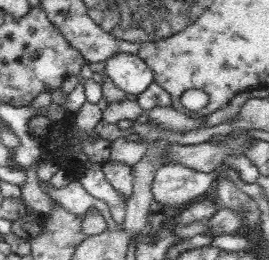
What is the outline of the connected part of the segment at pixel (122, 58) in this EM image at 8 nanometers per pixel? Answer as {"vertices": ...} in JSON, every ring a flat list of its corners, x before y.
{"vertices":[[119,53,106,59,105,72,119,89,134,97,156,81,148,64,132,54]]}

